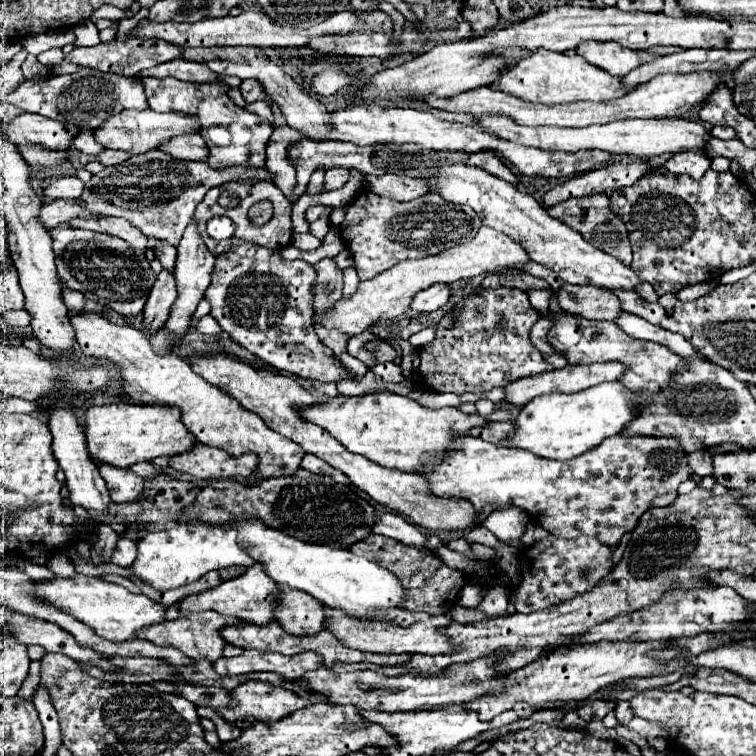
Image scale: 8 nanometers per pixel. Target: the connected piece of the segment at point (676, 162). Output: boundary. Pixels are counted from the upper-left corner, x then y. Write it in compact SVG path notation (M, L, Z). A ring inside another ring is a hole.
M679 151L671 159L667 159L663 167L675 175L685 173L693 179L701 179L705 171L711 167L711 159L701 151Z

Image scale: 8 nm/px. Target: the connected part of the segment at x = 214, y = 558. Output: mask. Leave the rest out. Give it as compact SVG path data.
M177 525L167 531L149 533L137 543L137 557L129 571L143 579L143 583L155 587L157 591L175 589L195 579L203 577L213 569L245 565L251 567L255 561L237 545L237 529L223 529L223 525L205 527L205 525Z

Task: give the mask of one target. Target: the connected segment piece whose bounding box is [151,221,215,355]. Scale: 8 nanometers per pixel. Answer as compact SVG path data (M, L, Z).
M191 221L183 233L183 239L177 247L177 267L175 267L175 283L177 283L177 299L175 299L175 307L171 307L171 315L165 323L163 329L159 329L153 337L151 337L151 347L155 347L155 351L159 351L159 355L163 355L163 351L171 351L171 347L175 345L177 339L185 337L185 333L191 327L193 321L193 313L197 309L197 303L203 299L203 291L209 287L211 283L211 271L215 265L215 257L207 251L203 239L199 237L197 231L197 223Z

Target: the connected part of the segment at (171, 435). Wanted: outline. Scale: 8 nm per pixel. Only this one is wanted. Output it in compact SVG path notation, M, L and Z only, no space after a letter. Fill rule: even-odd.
M115 403L87 409L85 435L89 443L89 453L95 463L109 463L113 467L131 467L141 461L153 461L157 457L171 457L175 453L191 451L197 445L195 435L183 427L177 407L163 407L163 403L153 405L131 405Z

